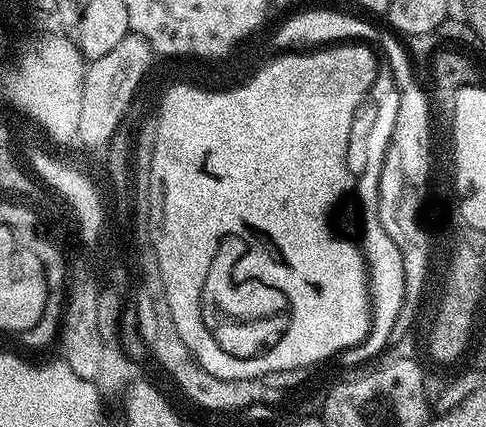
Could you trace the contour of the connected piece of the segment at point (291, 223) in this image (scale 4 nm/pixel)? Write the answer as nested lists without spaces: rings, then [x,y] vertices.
[[[332,44],[327,48],[316,48],[311,52],[284,52],[281,58],[276,58],[273,62],[268,62],[259,67],[255,77],[256,82],[244,86],[244,90],[235,90],[233,94],[203,94],[198,88],[192,90],[172,90],[168,94],[168,102],[164,102],[164,114],[160,117],[160,142],[156,142],[156,174],[160,174],[160,179],[155,185],[160,190],[162,204],[168,210],[168,226],[162,227],[160,234],[160,267],[168,260],[168,268],[162,268],[162,284],[166,292],[166,300],[170,300],[170,316],[174,316],[174,328],[178,328],[178,336],[182,336],[182,344],[190,348],[190,352],[210,372],[219,378],[226,380],[242,380],[243,378],[262,378],[264,374],[278,372],[279,370],[298,369],[300,367],[312,368],[315,362],[320,362],[323,358],[339,355],[342,350],[349,350],[354,344],[358,344],[365,338],[370,329],[370,299],[368,297],[368,272],[364,265],[364,255],[360,252],[360,247],[355,241],[347,242],[344,238],[339,238],[334,231],[328,227],[328,213],[332,210],[332,205],[339,203],[347,195],[350,183],[345,179],[346,173],[346,142],[349,139],[350,124],[354,119],[355,110],[368,98],[368,90],[374,84],[375,76],[372,74],[372,65],[377,62],[377,55],[372,54],[373,47],[368,44]]]

